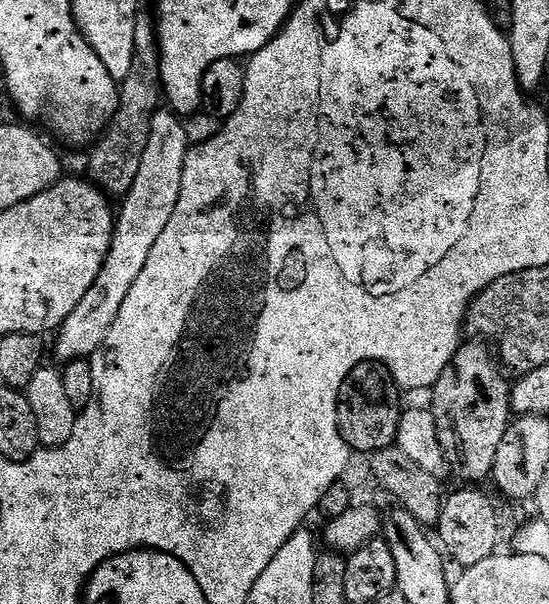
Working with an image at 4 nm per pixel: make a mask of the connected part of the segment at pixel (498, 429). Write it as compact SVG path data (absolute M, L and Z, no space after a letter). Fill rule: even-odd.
M460 343L451 364L445 366L441 378L430 389L429 411L435 419L450 475L467 480L463 482L486 481L495 465L501 438L505 438L505 430L513 419L511 384L503 377L505 372L496 353L486 343L467 343Z

